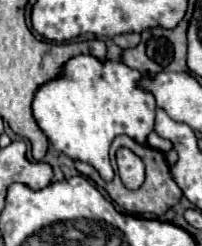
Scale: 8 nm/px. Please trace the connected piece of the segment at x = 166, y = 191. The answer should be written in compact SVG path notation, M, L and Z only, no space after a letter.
M118 136L118 138L114 140L112 148L130 148L130 150L144 162L144 166L146 166L146 180L144 180L144 184L142 184L138 190L128 190L128 188L122 184L122 180L118 178L118 174L114 176L112 182L104 182L104 180L98 176L98 172L96 172L90 164L86 164L86 162L74 162L74 166L80 170L80 174L92 178L98 186L102 186L102 188L110 194L110 198L112 198L120 208L124 208L124 210L130 212L130 214L140 214L140 216L156 218L156 216L162 216L168 208L172 208L172 206L178 204L178 200L182 198L182 192L180 192L178 184L172 180L170 168L168 168L168 164L166 164L162 152L152 150L152 148L146 148L146 146L140 146L138 142L134 142L132 138L126 138L126 136Z

